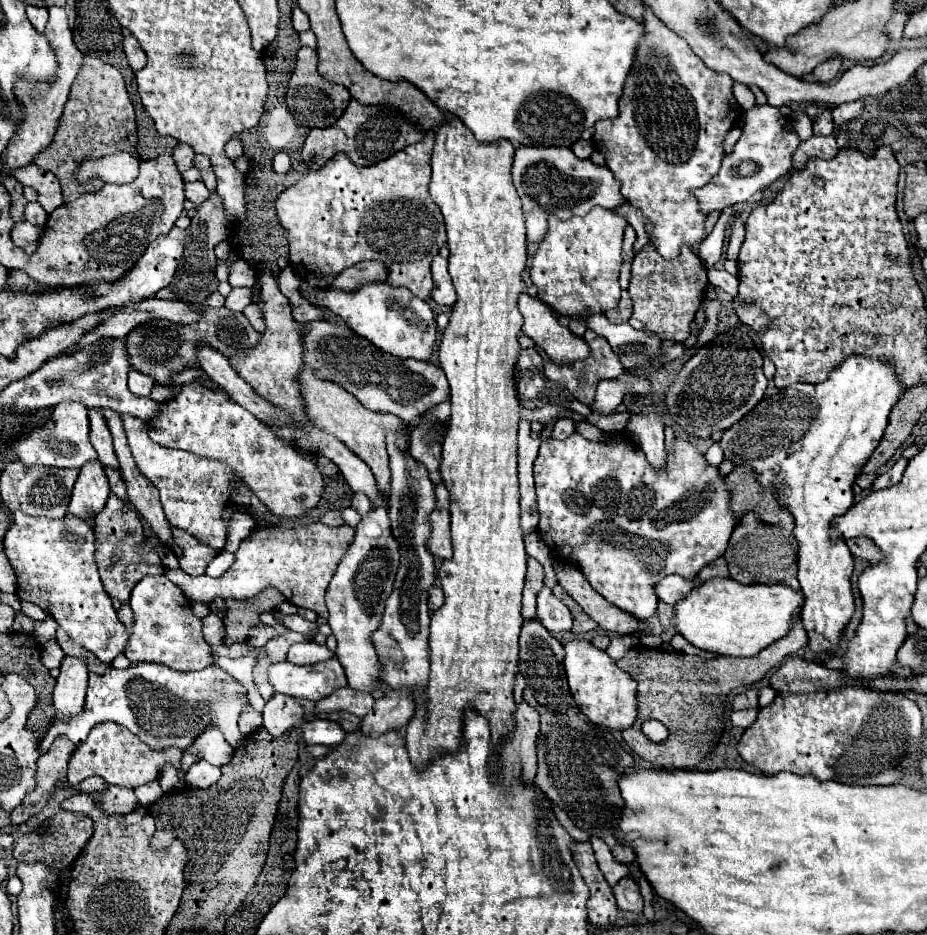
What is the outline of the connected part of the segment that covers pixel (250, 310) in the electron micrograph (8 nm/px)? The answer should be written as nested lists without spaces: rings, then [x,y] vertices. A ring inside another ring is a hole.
[[[251,302],[245,310],[243,310],[243,314],[249,318],[249,322],[253,324],[253,328],[257,330],[257,332],[265,332],[265,320],[263,320],[263,314],[261,314],[261,308],[257,308],[257,304],[255,302]]]

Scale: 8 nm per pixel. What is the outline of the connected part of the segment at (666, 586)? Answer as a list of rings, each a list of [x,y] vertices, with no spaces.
[[[665,576],[659,584],[655,584],[655,594],[659,600],[663,600],[665,604],[675,604],[677,600],[681,600],[685,594],[689,594],[695,586],[699,586],[699,580],[687,582],[681,576]]]

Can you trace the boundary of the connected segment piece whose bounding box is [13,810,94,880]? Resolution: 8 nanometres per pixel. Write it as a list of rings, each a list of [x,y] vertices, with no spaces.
[[[61,810],[59,814],[55,814],[53,824],[43,824],[39,826],[35,832],[23,834],[13,850],[13,856],[19,862],[35,862],[35,860],[47,860],[47,864],[57,866],[57,872],[61,872],[61,880],[65,878],[65,872],[69,868],[69,864],[79,856],[79,852],[83,850],[83,846],[89,842],[94,832],[94,823],[85,814],[77,814],[77,812],[67,812]]]

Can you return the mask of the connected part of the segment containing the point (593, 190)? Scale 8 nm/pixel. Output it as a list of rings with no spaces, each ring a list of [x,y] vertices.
[[[519,146],[513,162],[513,184],[523,202],[527,242],[535,244],[539,244],[547,232],[549,214],[555,214],[559,220],[567,220],[571,216],[585,216],[593,206],[617,208],[625,202],[619,192],[619,184],[607,166],[597,166],[591,160],[579,160],[571,148]]]

